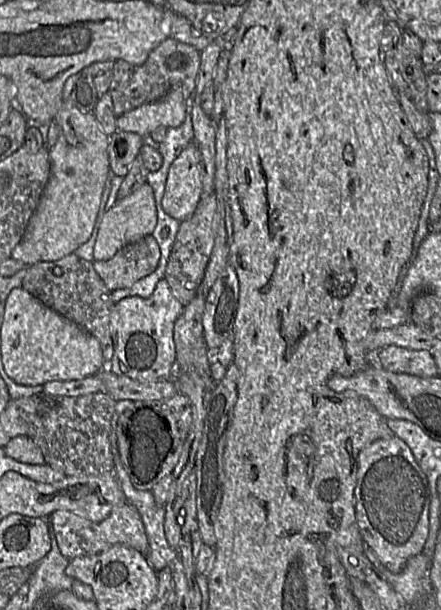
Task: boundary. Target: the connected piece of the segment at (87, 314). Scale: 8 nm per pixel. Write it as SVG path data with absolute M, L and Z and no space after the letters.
M72 253L56 261L36 263L27 268L21 288L93 335L102 348L104 364L112 359L114 342L110 331L110 313L116 303L112 300L112 291L106 287L91 261Z

